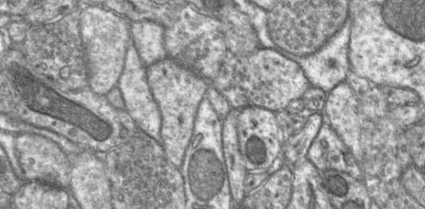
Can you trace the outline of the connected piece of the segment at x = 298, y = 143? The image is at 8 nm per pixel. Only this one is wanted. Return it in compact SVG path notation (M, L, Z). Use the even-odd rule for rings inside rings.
M313 112L308 116L304 127L283 141L282 160L293 167L307 158L308 150L317 136L322 125L320 112Z

